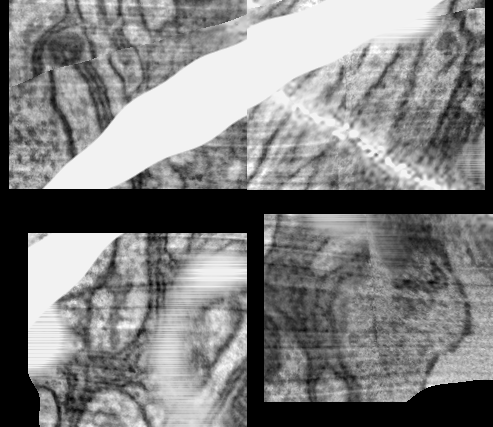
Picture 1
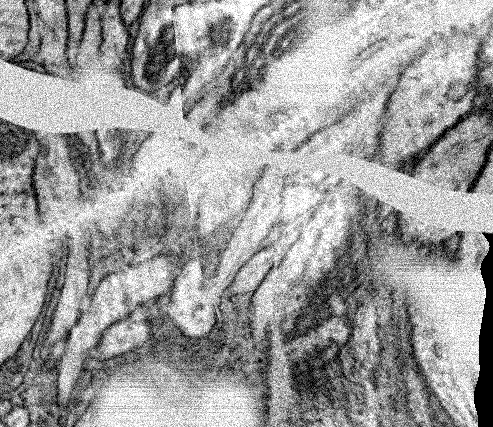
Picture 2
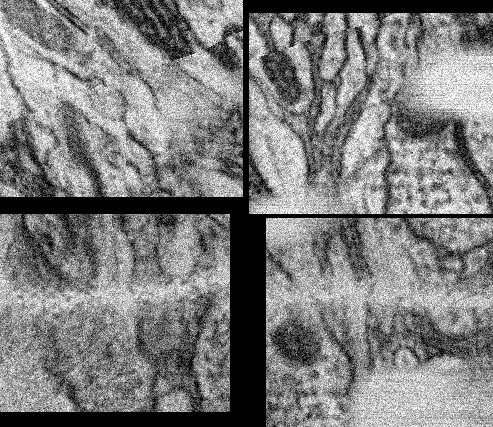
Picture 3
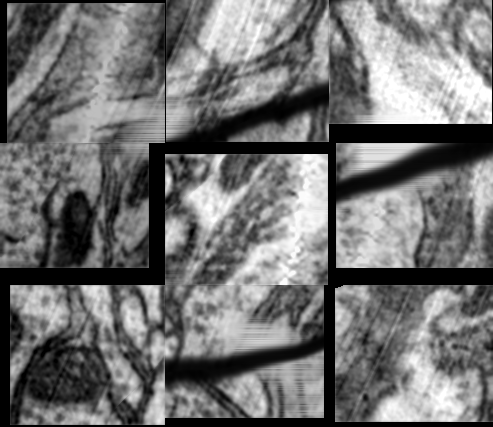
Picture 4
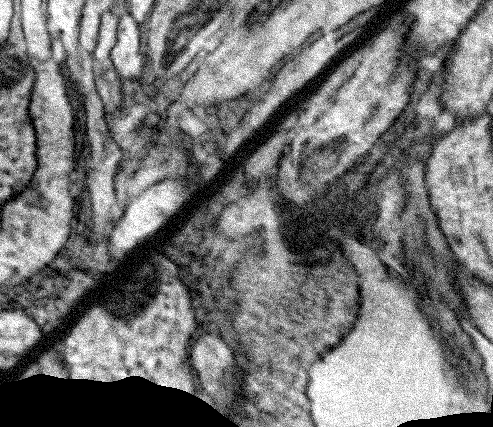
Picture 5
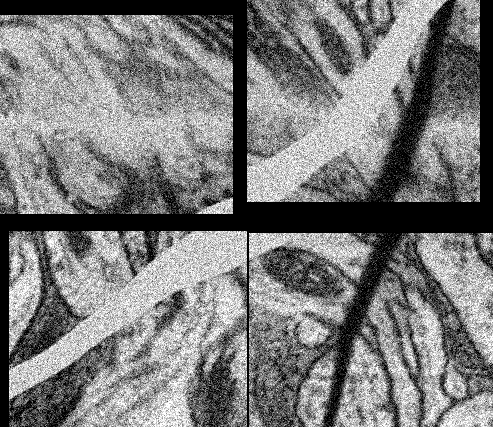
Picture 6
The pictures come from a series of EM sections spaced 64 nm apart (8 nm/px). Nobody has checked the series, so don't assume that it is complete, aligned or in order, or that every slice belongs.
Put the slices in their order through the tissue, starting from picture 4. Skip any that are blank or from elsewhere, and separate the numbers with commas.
4, 6, 3, 2, 5, 1

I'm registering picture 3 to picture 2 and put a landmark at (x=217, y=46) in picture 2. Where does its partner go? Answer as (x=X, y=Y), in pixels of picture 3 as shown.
(x=195, y=9)

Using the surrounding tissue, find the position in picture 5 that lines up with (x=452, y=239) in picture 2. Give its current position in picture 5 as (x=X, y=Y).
(x=479, y=124)

